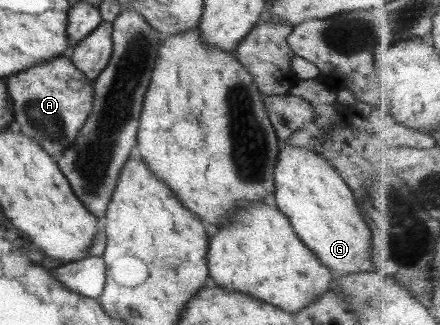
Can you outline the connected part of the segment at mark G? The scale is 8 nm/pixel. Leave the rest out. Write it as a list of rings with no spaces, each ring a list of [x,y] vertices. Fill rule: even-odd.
[[[281,143],[274,165],[273,181],[276,208],[288,219],[288,224],[300,242],[303,242],[328,270],[339,276],[372,270],[370,229],[355,203],[353,192],[333,166],[311,150]]]

